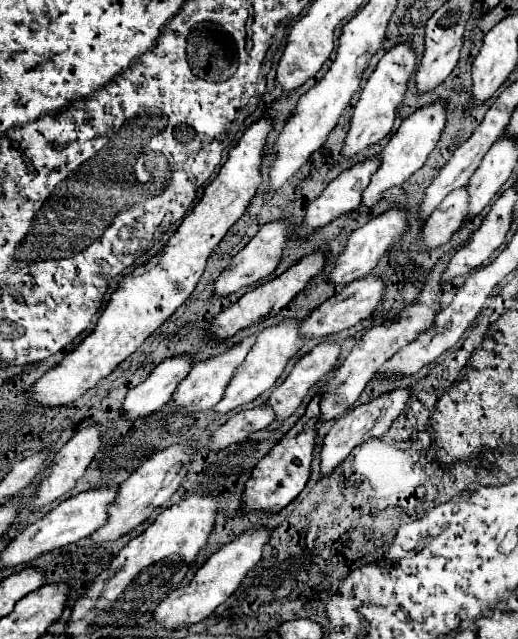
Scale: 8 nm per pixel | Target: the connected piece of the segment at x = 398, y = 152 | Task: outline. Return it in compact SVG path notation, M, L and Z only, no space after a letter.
M439 101L439 103L433 103L429 107L423 107L419 111L415 111L411 117L407 117L399 131L391 137L391 141L385 145L385 149L381 151L381 163L379 163L379 169L371 175L371 183L367 185L367 189L363 191L363 197L361 197L361 205L371 209L375 207L383 195L405 183L417 169L423 167L423 163L427 161L427 155L433 151L433 147L437 145L439 137L441 137L441 131L445 127L445 103Z

